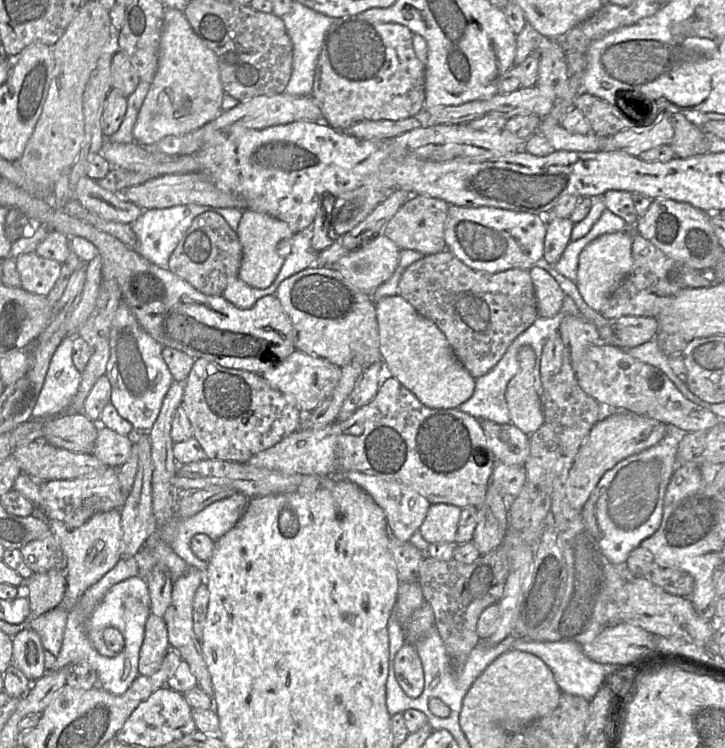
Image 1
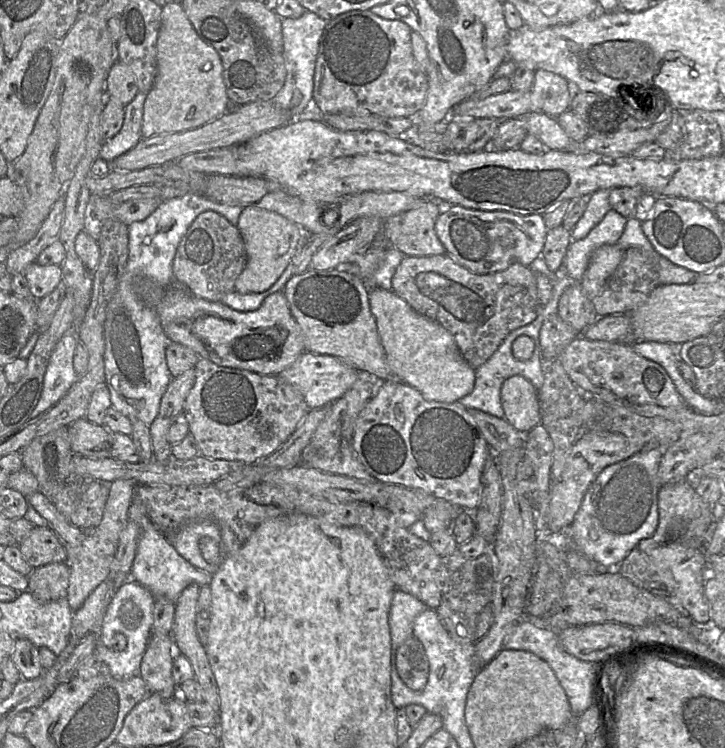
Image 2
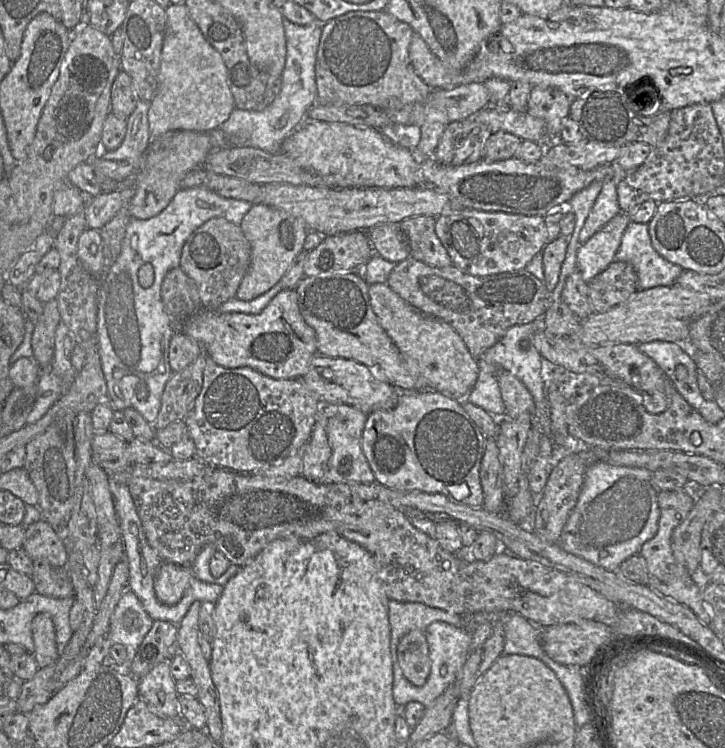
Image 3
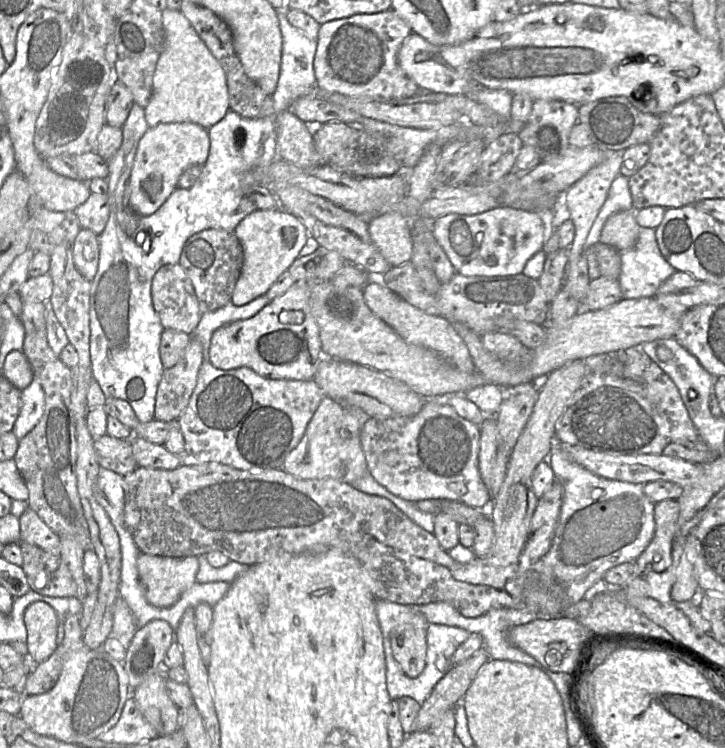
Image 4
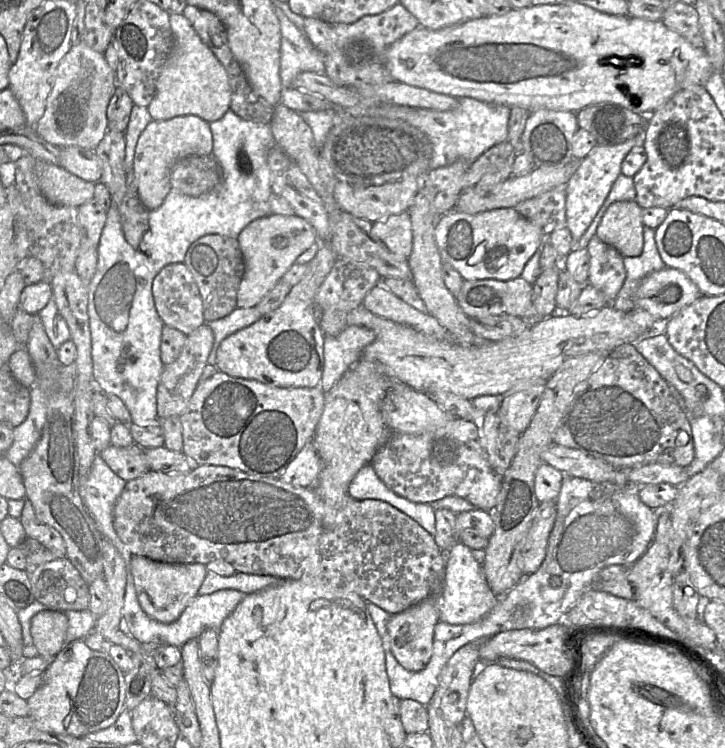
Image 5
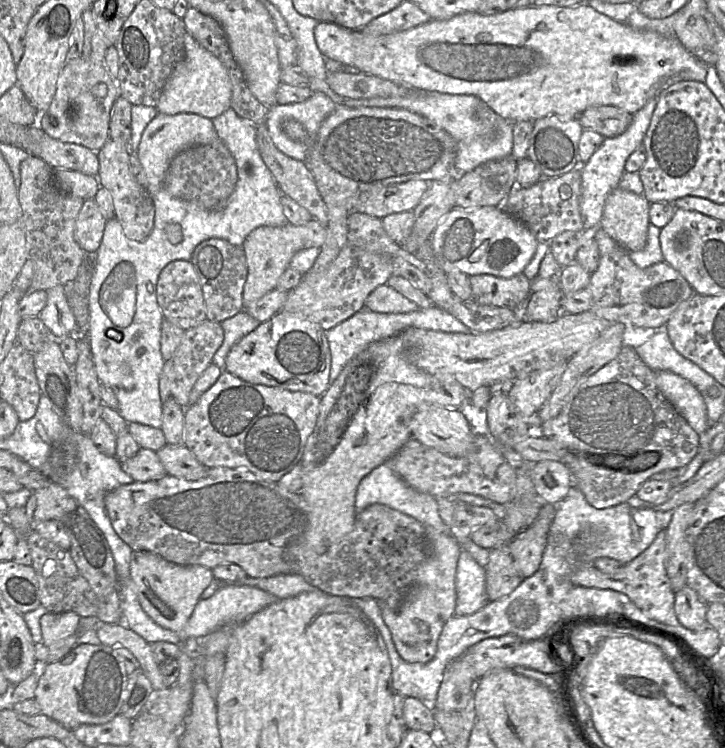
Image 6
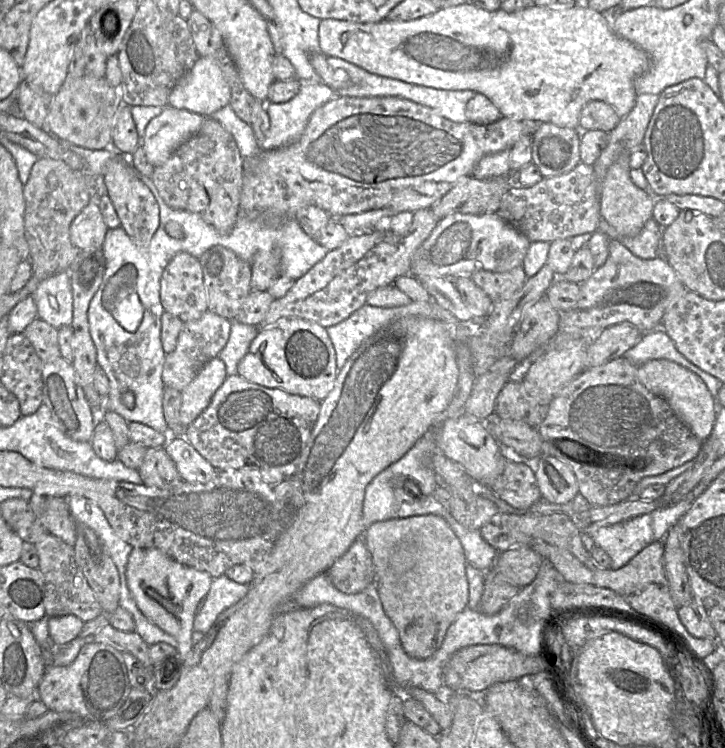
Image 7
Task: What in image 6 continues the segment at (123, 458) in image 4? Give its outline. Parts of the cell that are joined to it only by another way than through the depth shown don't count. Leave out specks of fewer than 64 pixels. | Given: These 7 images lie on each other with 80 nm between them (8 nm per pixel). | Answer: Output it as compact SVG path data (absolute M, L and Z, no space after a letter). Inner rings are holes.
M140 448L134 457L120 462L123 471L134 481L153 481L167 474L156 451L150 449Z

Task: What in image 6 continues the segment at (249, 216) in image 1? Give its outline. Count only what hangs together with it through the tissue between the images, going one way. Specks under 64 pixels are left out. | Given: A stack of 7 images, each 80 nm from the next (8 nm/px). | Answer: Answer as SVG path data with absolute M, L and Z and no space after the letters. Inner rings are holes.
M314 219L304 225L287 223L276 227L261 226L253 230L246 237L242 246L248 268L247 280L243 289L244 309L276 288L295 253L311 247L320 248L324 244L326 236L327 228Z

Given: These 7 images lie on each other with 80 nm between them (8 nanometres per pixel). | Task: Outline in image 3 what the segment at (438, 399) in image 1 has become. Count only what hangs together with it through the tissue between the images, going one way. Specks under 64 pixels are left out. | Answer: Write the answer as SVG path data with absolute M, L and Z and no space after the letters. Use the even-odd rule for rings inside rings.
M387 284L368 285L368 295L373 313L406 358L407 368L419 369L430 382L433 391L456 400L464 399L478 379L478 364L454 328L412 306Z

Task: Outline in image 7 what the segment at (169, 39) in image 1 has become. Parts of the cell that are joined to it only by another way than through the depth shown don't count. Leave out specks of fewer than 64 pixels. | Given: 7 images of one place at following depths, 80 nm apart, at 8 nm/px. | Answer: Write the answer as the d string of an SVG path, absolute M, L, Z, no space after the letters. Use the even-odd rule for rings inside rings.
M200 56L194 66L173 87L168 105L211 117L230 103L231 91L219 66Z

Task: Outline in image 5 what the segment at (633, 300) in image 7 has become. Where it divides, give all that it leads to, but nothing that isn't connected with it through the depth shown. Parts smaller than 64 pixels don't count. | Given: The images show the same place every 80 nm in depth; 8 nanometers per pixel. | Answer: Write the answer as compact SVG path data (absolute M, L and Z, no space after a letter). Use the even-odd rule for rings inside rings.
M596 235L587 246L589 254L588 283L600 290L608 304L615 301L626 278L623 256ZM665 267L647 275L636 292L636 307L649 312L657 320L668 320L702 296L698 287L681 270Z

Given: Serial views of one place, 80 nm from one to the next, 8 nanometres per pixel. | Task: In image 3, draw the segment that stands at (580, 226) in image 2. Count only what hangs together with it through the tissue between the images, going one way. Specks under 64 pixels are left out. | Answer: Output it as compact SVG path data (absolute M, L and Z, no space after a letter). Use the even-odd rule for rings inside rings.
M606 179L579 234L580 244L587 242L597 231L621 212L617 196L617 180Z

